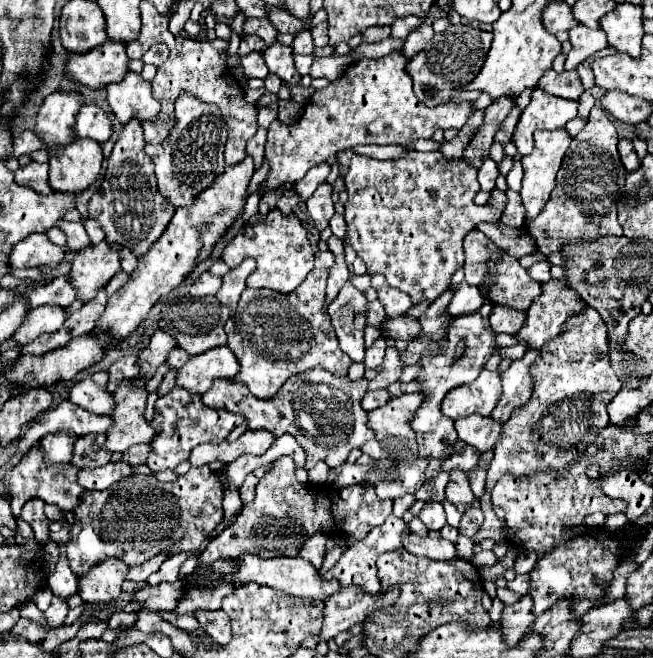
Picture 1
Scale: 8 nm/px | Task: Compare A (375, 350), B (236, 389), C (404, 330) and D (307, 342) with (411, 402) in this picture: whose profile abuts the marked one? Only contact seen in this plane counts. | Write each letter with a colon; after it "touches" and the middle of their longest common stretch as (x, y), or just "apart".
A: apart
B: touches (370, 428)
C: apart
D: apart

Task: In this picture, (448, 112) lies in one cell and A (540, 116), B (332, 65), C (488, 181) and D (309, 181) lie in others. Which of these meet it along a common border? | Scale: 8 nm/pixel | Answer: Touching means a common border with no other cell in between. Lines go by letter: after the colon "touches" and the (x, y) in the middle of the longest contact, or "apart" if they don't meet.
A: apart
B: touches (341, 74)
C: apart
D: touches (309, 170)

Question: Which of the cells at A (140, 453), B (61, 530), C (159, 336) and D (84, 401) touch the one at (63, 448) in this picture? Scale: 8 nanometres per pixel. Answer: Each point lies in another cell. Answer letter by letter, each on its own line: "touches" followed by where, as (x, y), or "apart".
A: apart
B: apart
C: apart
D: apart

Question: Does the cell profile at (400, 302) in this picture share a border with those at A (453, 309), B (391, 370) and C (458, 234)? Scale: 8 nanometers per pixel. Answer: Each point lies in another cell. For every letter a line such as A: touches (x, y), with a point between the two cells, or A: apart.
A: apart
B: apart
C: touches (401, 291)

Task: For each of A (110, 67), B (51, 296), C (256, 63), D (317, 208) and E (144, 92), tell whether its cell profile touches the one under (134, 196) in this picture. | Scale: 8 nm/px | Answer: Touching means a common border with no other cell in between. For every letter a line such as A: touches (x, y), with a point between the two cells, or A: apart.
A: apart
B: apart
C: apart
D: apart
E: touches (132, 119)

